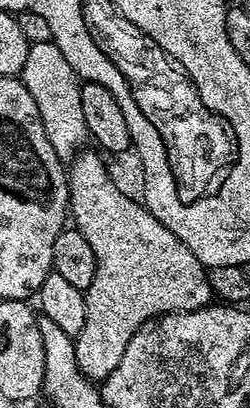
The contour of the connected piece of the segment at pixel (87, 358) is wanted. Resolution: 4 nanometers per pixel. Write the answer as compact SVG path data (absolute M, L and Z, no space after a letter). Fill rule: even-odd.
M81 150L67 168L70 215L73 220L76 218L75 230L90 241L96 257L94 281L84 292L86 325L74 338L76 360L84 375L103 381L118 369L130 337L138 333L142 324L170 311L207 307L214 294L208 271L198 257L158 217L150 214L139 198L131 199L112 180L95 150L86 150Z

